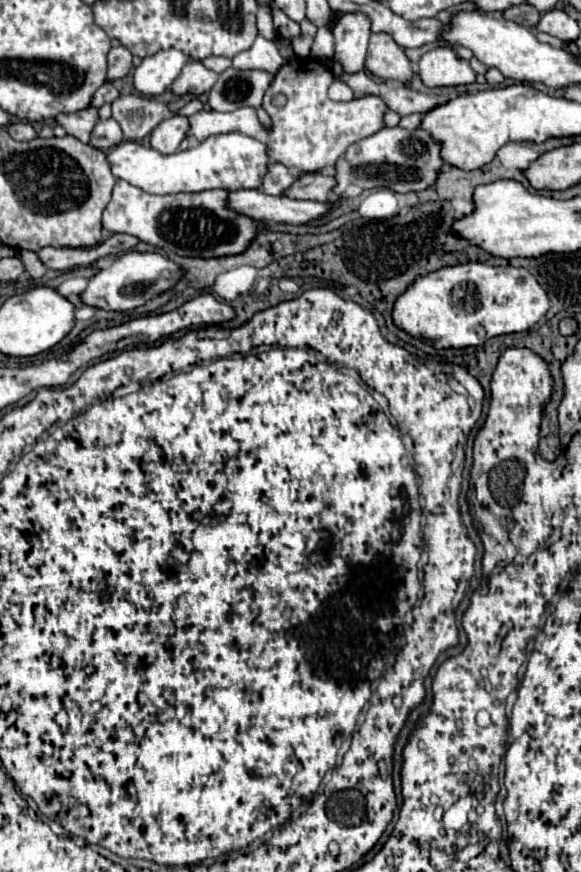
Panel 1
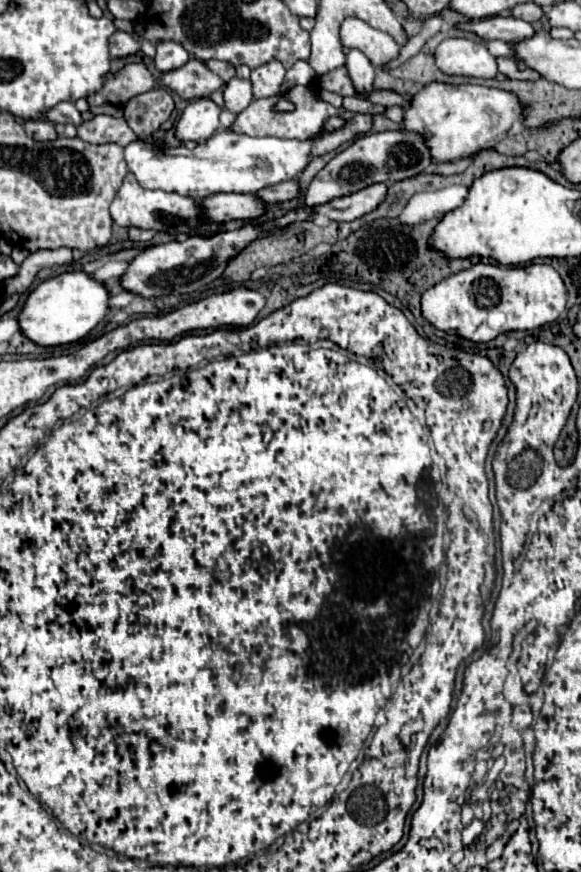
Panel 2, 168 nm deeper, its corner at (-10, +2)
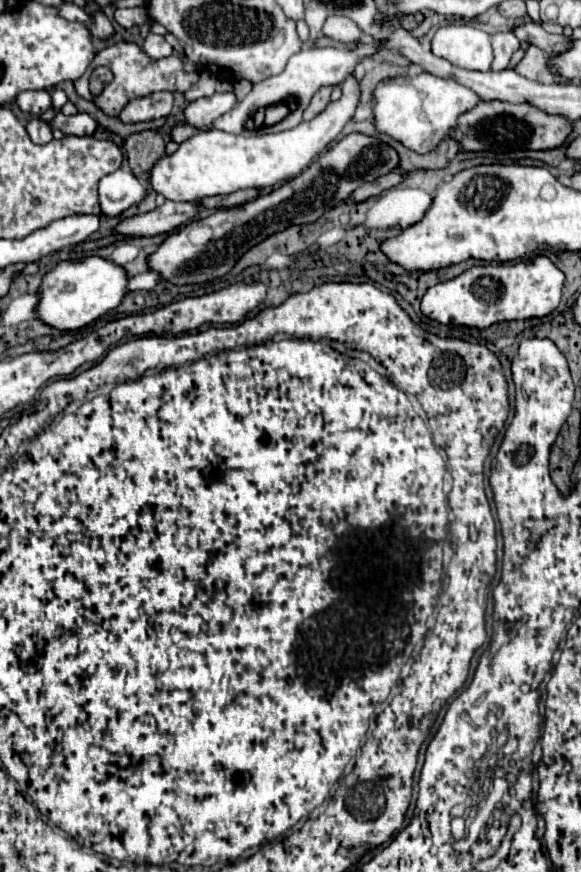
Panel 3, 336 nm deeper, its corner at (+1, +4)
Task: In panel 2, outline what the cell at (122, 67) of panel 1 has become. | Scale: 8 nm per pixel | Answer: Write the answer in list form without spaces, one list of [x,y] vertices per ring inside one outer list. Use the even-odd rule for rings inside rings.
[[[116,30],[108,38],[108,44],[110,44],[110,56],[114,56],[114,58],[124,58],[124,56],[136,54],[140,50],[140,42],[132,34],[120,32],[120,30]]]

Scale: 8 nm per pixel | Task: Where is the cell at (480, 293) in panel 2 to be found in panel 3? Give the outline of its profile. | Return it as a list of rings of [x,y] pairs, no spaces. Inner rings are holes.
[[[547,256],[522,259],[513,264],[471,266],[457,278],[429,288],[421,300],[421,312],[441,324],[467,328],[489,328],[495,322],[543,318],[558,308],[563,280],[563,272]]]

